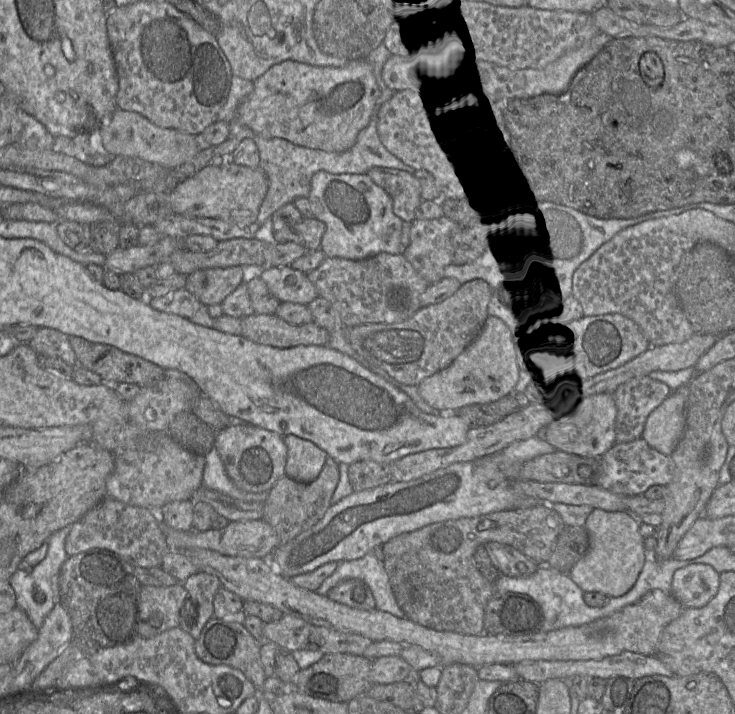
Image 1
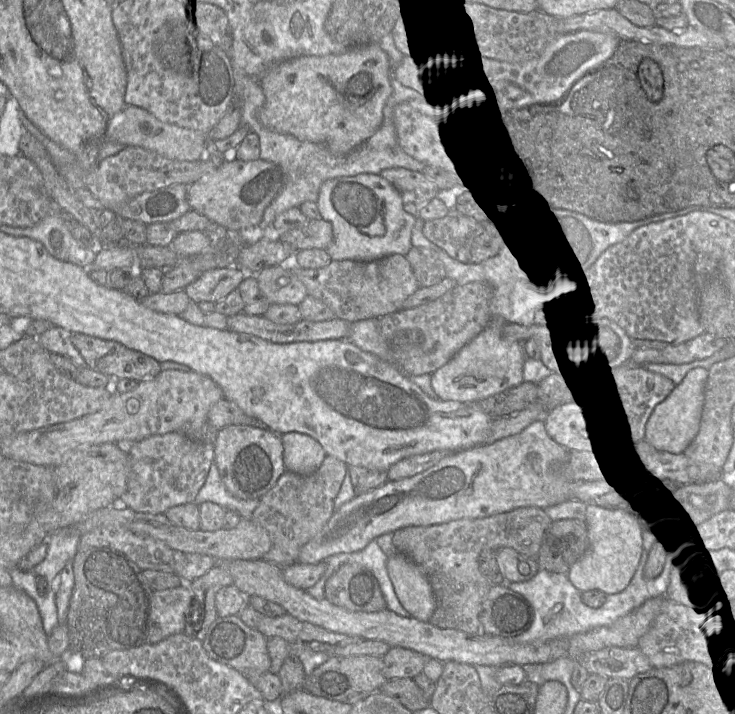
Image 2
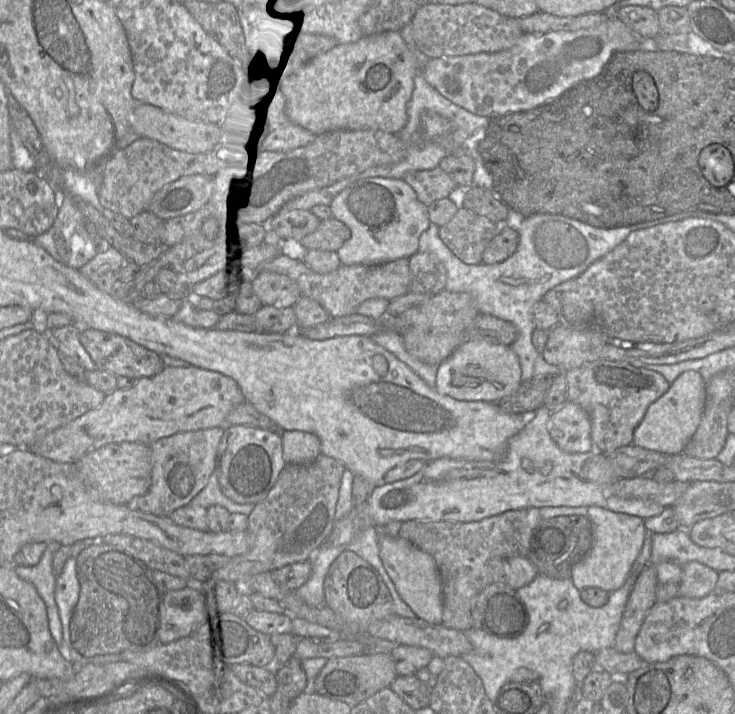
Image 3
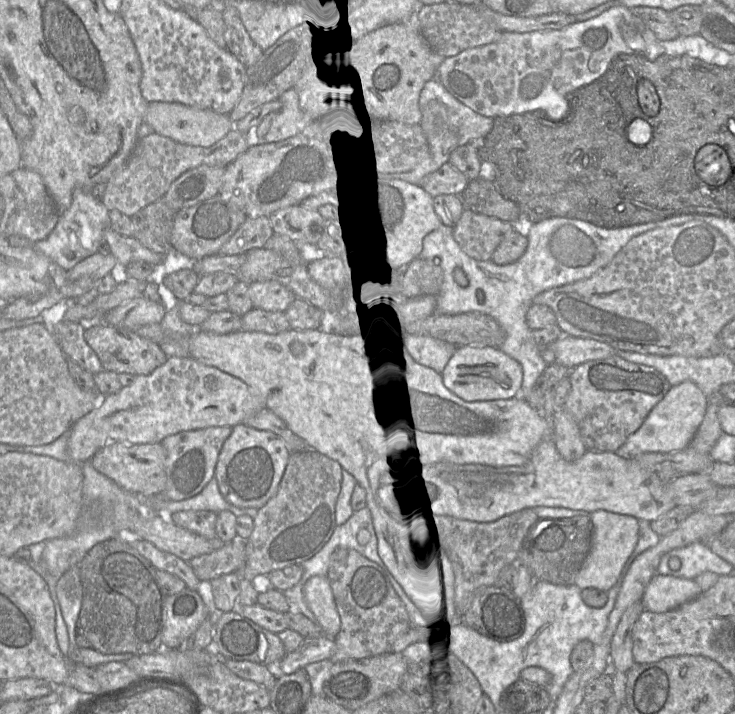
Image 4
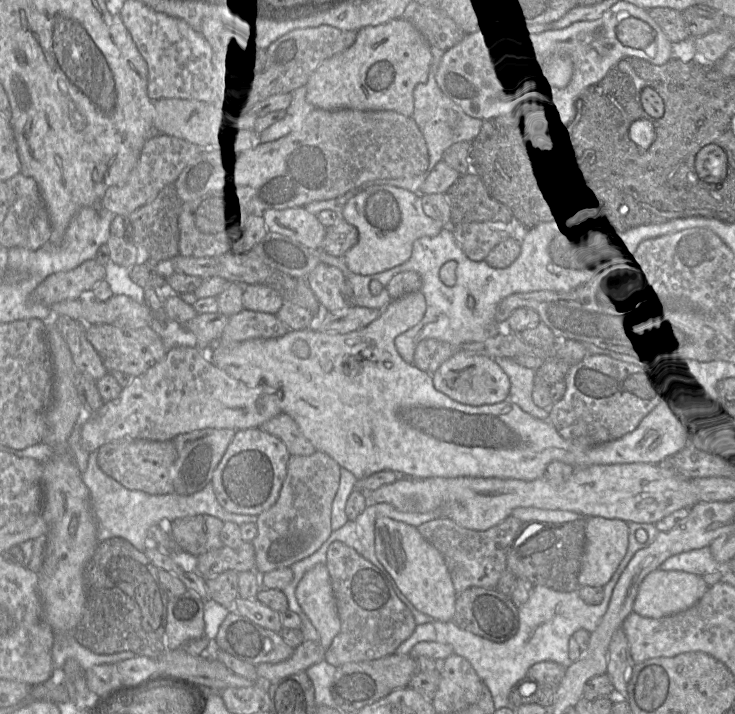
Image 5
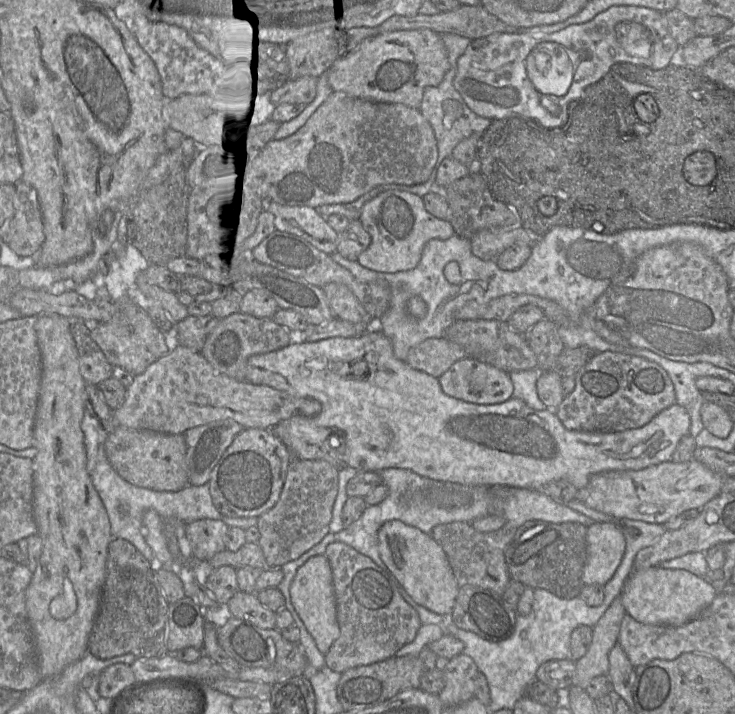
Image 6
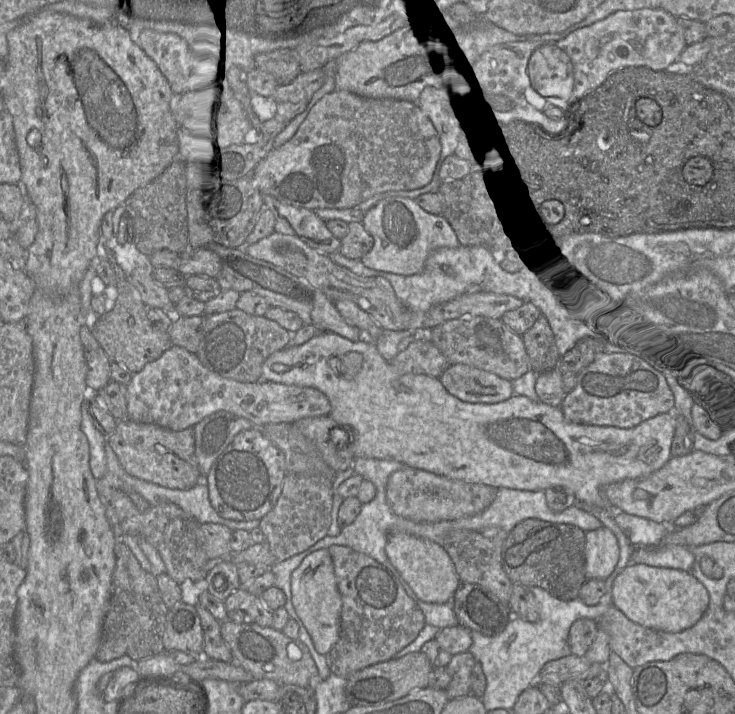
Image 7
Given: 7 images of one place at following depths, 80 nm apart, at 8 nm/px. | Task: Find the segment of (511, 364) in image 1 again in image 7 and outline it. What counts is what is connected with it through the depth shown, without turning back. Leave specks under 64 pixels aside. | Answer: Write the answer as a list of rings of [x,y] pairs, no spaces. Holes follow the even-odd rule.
[[[465,364],[449,366],[439,378],[451,395],[467,403],[495,404],[514,395],[512,381]]]

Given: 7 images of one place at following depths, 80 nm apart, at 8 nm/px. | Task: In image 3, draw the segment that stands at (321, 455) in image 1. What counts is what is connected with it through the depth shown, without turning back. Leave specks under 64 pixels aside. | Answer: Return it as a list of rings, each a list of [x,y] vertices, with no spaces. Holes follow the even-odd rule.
[[[284,431],[281,435],[286,464],[309,464],[321,454],[321,443],[313,434],[302,431]]]

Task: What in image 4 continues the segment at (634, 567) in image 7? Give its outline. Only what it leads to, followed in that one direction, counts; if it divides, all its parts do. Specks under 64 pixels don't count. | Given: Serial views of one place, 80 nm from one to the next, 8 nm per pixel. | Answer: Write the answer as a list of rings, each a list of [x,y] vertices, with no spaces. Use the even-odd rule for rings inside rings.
[[[655,574],[644,591],[644,610],[663,613],[696,598],[702,593],[694,579]]]

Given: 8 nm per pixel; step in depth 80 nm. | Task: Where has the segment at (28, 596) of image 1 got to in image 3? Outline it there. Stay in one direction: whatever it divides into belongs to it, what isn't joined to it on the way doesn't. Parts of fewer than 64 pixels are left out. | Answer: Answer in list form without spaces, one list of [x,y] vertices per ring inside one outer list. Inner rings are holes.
[[[48,542],[40,561],[34,566],[14,566],[16,574],[23,580],[32,583],[43,599],[48,617],[48,626],[57,645],[62,645],[62,627],[58,607],[55,601],[56,575],[53,571],[53,555],[61,545]]]

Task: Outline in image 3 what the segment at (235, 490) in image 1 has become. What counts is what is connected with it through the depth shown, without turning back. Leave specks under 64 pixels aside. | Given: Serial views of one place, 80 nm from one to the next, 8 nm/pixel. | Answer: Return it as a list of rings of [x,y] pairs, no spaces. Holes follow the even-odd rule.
[[[213,472],[207,485],[186,506],[209,508],[219,505],[226,508],[230,513],[239,513],[249,516],[256,504],[238,504],[226,497],[219,485],[218,477]]]

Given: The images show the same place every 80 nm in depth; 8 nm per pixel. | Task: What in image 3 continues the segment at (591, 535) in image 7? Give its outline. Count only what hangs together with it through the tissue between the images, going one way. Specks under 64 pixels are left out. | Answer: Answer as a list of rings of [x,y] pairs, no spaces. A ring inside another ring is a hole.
[[[598,506],[587,507],[587,517],[592,523],[592,548],[573,568],[570,580],[579,591],[600,588],[612,592],[619,589],[627,580],[648,531],[644,519]]]

